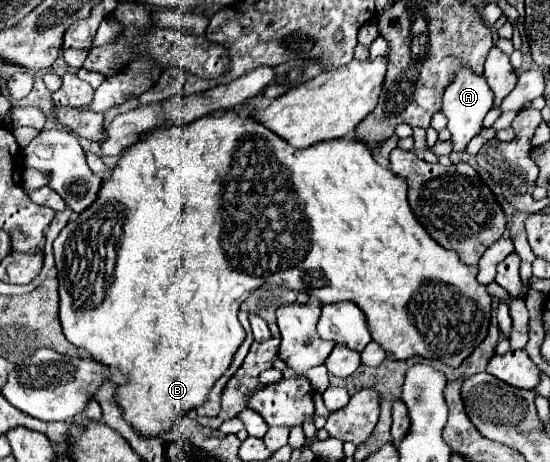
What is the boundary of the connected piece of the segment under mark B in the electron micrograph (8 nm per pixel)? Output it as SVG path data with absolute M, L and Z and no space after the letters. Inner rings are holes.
M228 111L220 117L200 117L188 127L174 125L170 129L158 129L158 133L150 133L150 137L138 141L134 149L126 149L118 165L112 169L112 177L102 183L98 201L94 201L86 213L80 213L74 223L70 221L54 241L54 259L60 283L58 319L64 337L72 345L86 349L92 361L118 369L128 377L128 383L116 389L114 399L122 409L122 417L136 433L142 433L144 437L160 437L162 433L172 431L182 415L206 403L210 389L226 373L234 353L246 337L244 327L238 321L240 303L250 297L254 289L268 281L290 287L294 291L304 291L316 297L322 305L354 301L370 321L372 339L398 361L422 357L438 359L448 367L460 367L462 361L486 339L492 313L492 295L486 291L486 285L478 283L478 269L464 265L456 251L444 249L426 233L426 229L410 211L406 199L406 181L380 167L366 145L352 139L338 139L322 141L310 149L294 149L286 141L278 139L276 133L270 133L270 129L258 125L258 121L252 117L240 117L234 111Z

